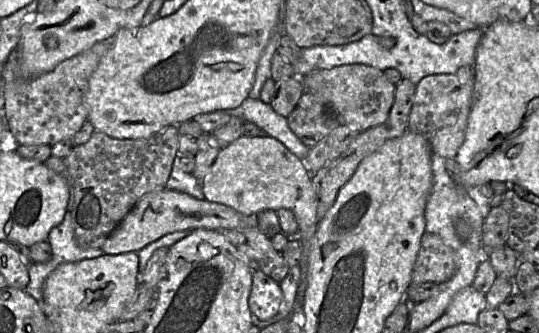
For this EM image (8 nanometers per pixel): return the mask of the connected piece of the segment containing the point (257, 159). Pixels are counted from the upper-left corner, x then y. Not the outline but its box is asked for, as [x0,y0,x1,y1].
[201,79,415,310]

